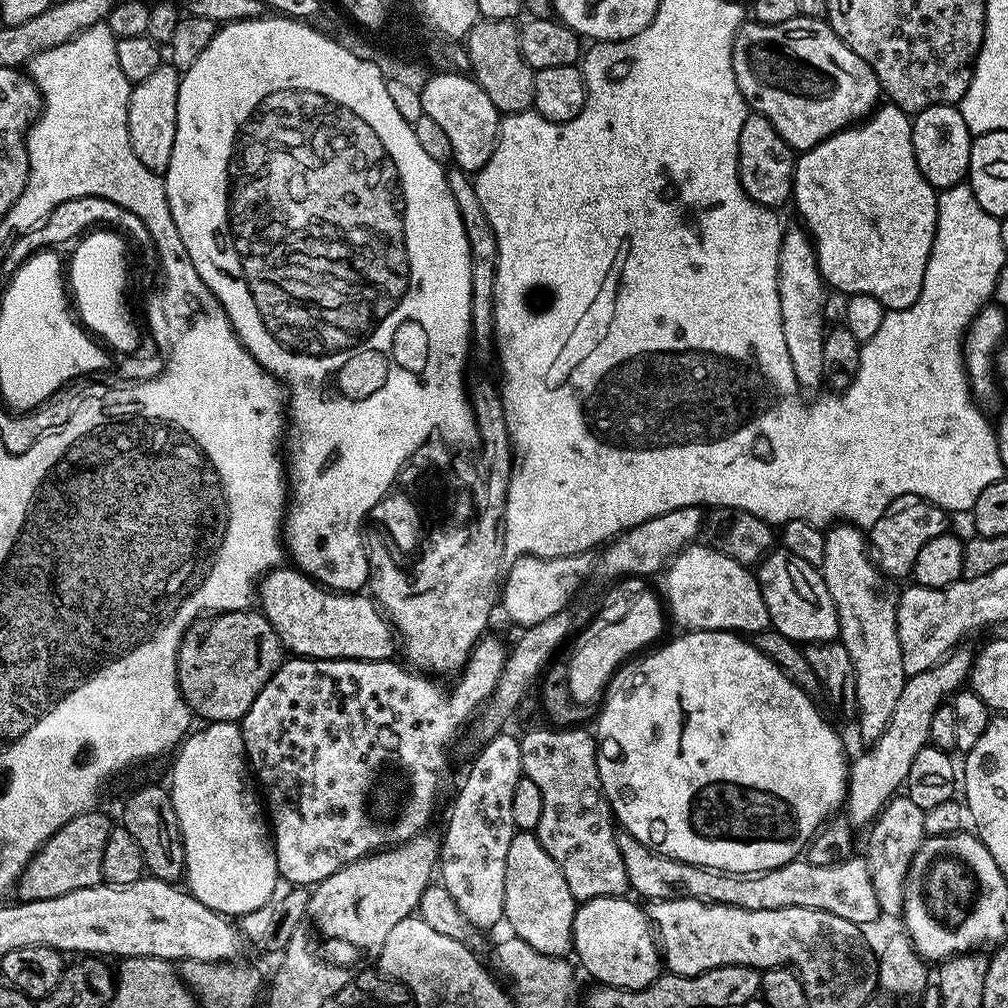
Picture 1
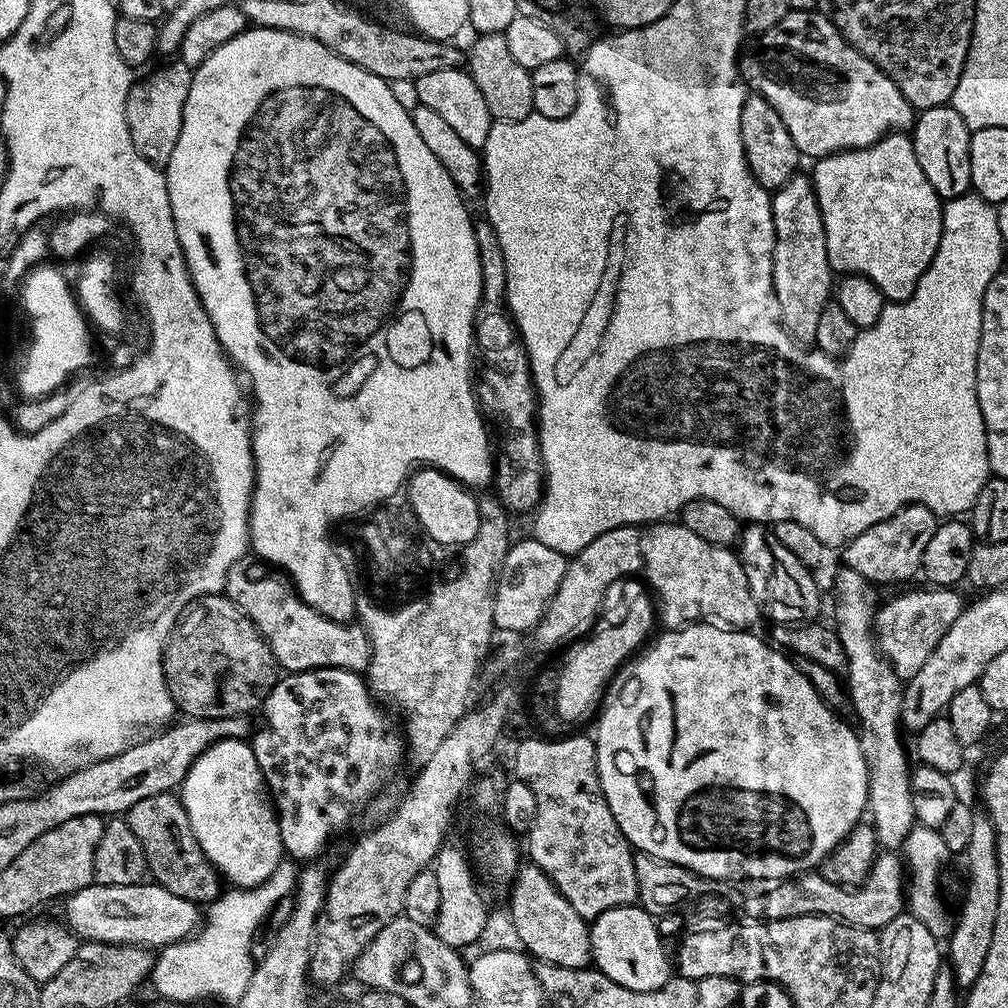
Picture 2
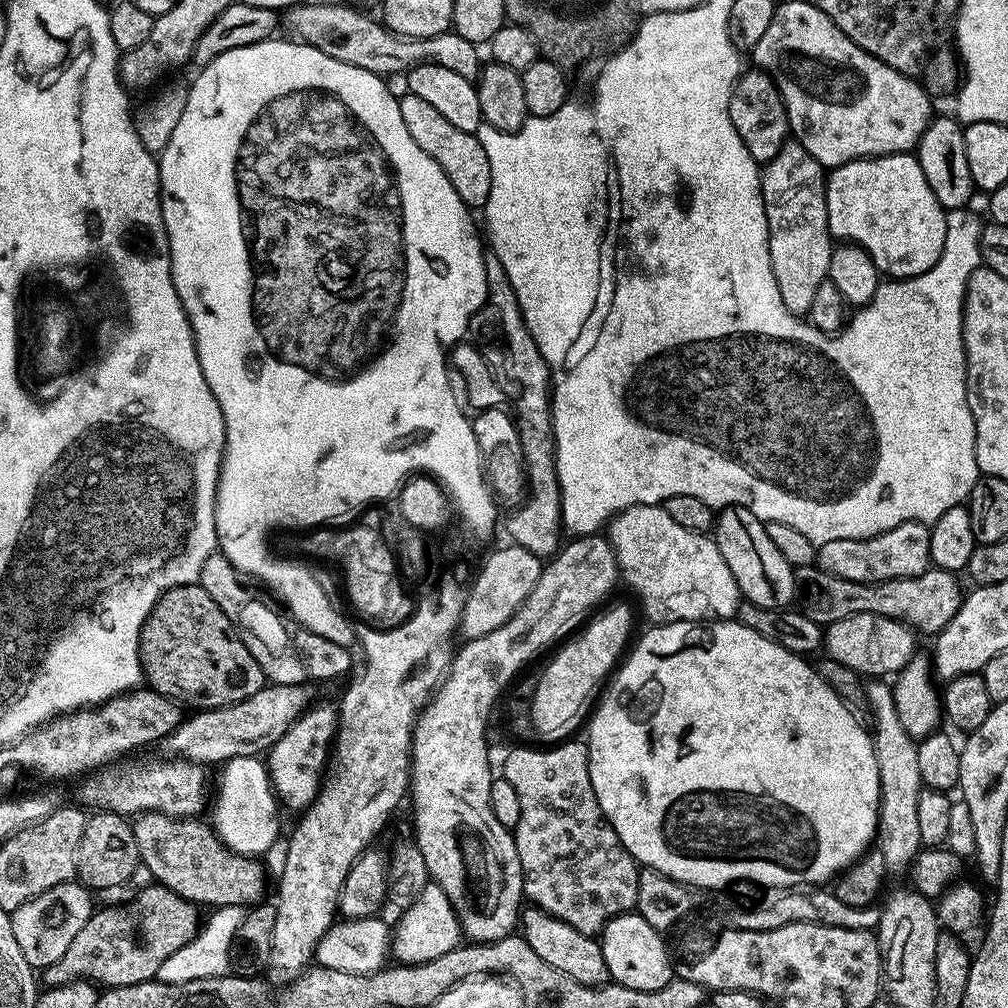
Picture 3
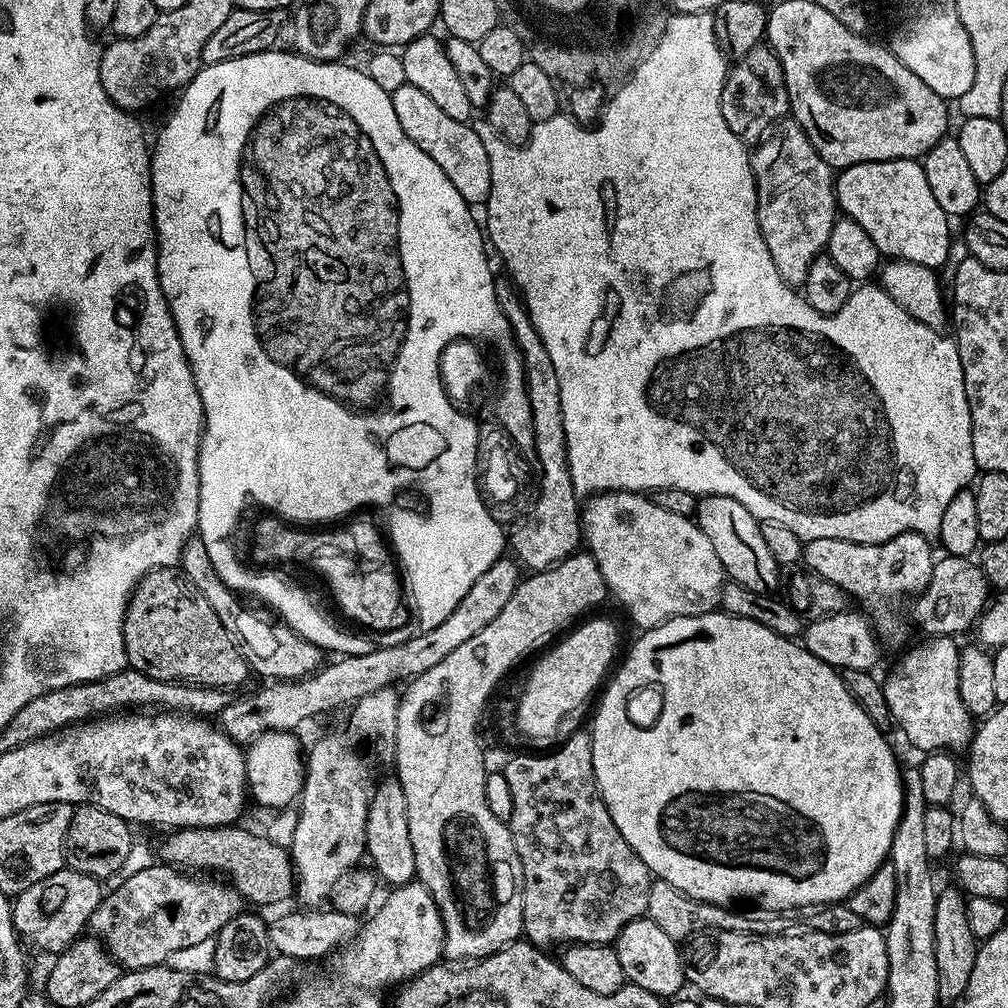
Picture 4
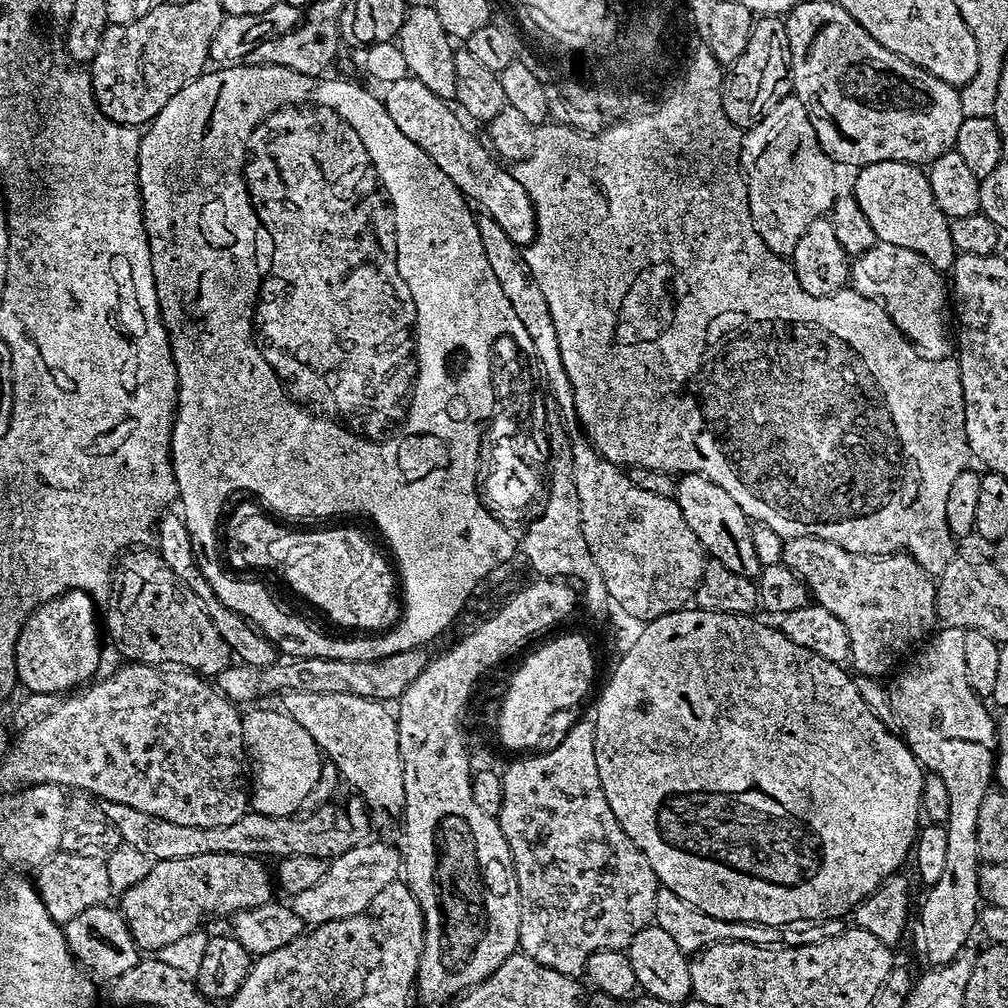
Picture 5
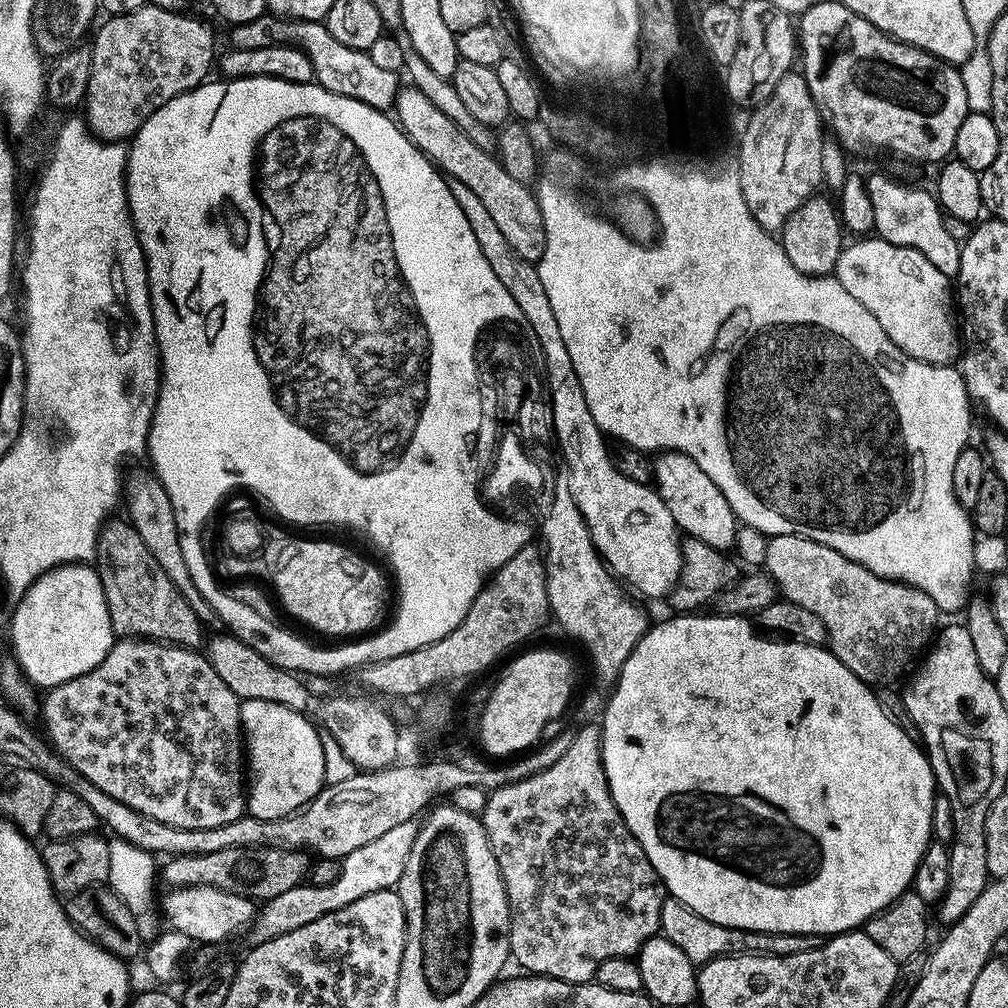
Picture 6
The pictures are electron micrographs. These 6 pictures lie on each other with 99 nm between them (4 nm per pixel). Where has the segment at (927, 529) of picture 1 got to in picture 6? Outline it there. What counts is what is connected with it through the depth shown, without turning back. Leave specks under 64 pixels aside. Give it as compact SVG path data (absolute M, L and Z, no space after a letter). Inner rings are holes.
M794 534L771 537L763 567L776 583L783 599L798 606L806 606L806 610L811 610L813 614L818 614L818 618L822 618L828 631L827 647L840 659L842 666L849 668L859 680L869 686L884 686L892 682L895 676L902 675L904 667L929 647L937 631L937 606L921 588L903 584L900 580L882 578L866 570L866 566L838 554L838 550L822 546L822 542L814 542L810 538Z

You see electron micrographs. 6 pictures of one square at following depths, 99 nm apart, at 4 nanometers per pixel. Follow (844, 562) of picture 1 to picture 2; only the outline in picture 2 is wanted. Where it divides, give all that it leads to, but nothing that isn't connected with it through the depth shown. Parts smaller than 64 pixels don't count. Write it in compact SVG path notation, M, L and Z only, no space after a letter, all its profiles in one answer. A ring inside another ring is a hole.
M841 567L840 573L836 576L836 620L834 627L838 638L842 638L842 650L846 650L848 655L848 670L846 673L846 683L848 693L852 698L852 705L856 710L855 719L858 723L858 735L862 754L866 758L868 767L868 806L870 813L870 823L876 832L876 837L881 849L896 850L903 845L905 838L910 834L910 830L916 824L914 814L914 798L912 797L912 768L908 764L910 752L904 749L904 740L900 737L902 733L902 721L900 711L904 701L904 684L898 678L898 674L892 669L892 663L884 657L880 651L880 645L876 643L874 625L876 622L876 600L877 585L872 581L862 578L858 570L850 570Z

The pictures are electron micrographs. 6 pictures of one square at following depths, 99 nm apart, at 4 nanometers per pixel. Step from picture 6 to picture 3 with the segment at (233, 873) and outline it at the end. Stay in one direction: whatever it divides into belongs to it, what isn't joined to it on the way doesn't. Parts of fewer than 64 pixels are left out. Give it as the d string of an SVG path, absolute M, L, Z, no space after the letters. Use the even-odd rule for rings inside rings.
M152 882L149 885L149 888L137 894L136 901L128 909L119 911L116 908L104 908L101 912L100 909L93 911L86 926L82 926L74 942L70 942L66 954L62 954L56 964L43 969L43 983L55 986L86 980L105 989L134 986L138 982L153 979L166 958L195 941L202 927L202 917L196 913L199 912L197 905L184 900L162 884Z

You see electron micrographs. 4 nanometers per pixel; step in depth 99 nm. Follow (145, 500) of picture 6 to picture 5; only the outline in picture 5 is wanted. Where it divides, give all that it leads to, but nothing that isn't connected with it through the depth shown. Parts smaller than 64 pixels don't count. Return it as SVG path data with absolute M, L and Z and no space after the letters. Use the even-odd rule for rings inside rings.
M168 510L157 519L154 525L154 544L166 562L166 566L170 566L170 570L174 570L174 574L178 574L180 581L186 586L190 586L190 590L194 590L194 594L198 594L198 602L202 602L206 614L210 614L210 622L214 622L218 634L222 634L222 642L226 642L226 646L230 646L233 657L239 663L259 668L276 663L278 659L276 645L268 641L263 632L253 628L244 617L238 615L234 610L230 610L230 606L226 606L222 602L222 598L218 598L218 594L214 594L210 582L206 582L206 574L202 574L196 556L192 553L192 539L188 533L188 527L184 525L183 519L177 513L175 516L171 510Z

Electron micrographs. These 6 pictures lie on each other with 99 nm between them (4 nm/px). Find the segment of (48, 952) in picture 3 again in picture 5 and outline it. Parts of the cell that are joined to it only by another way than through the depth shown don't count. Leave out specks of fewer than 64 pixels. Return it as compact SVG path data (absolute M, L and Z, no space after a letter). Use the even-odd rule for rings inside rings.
M55 852L46 862L38 866L40 872L34 876L36 891L39 892L50 918L63 925L74 918L74 914L82 914L95 904L108 904L113 891L107 873L107 859L99 853Z

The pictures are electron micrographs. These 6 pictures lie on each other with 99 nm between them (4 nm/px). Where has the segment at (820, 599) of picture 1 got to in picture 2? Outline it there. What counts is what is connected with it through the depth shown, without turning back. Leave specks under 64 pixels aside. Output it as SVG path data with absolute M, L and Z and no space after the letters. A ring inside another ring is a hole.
M752 522L747 525L741 531L738 539L738 555L740 558L740 565L742 570L746 570L746 582L750 582L750 594L754 594L756 603L760 605L760 611L765 617L769 616L769 621L778 623L778 624L798 624L801 622L812 622L817 619L816 616L820 612L820 588L816 585L816 580L814 577L813 569L802 566L802 562L798 562L798 558L794 558L794 554L790 554L790 550L786 550L786 546L782 546L782 542L778 542L778 538L774 538L771 527L765 526L759 522Z

